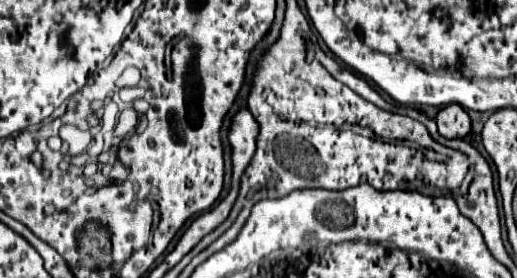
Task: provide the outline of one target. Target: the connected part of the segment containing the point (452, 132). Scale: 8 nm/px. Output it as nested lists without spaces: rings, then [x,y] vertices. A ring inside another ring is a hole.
[[[448,104],[448,108],[442,108],[436,114],[436,124],[444,138],[464,138],[470,132],[470,118],[458,104]]]

